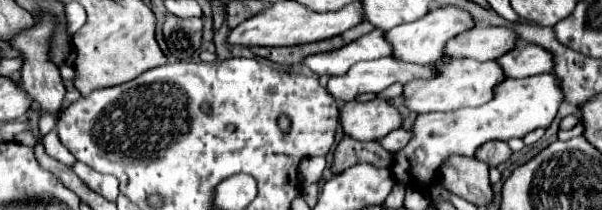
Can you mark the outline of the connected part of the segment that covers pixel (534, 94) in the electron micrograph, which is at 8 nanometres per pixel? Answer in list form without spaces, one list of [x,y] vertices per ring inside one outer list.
[[[555,74],[527,76],[521,80],[505,80],[495,88],[495,98],[481,108],[459,108],[453,112],[419,114],[413,124],[413,140],[395,152],[393,174],[399,182],[429,186],[437,180],[439,166],[451,156],[475,156],[475,150],[489,140],[523,138],[535,128],[547,128],[557,116],[559,104],[565,100],[561,80]]]

